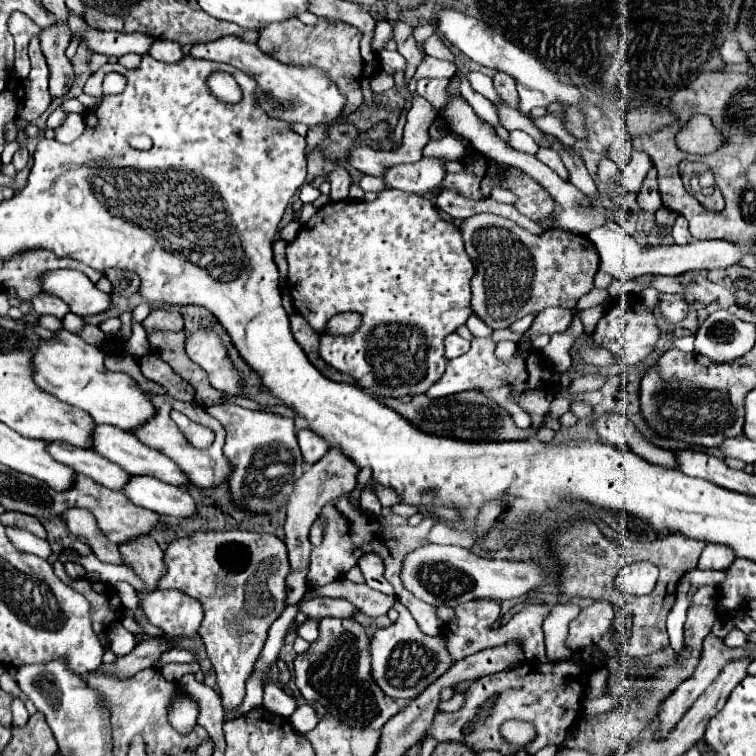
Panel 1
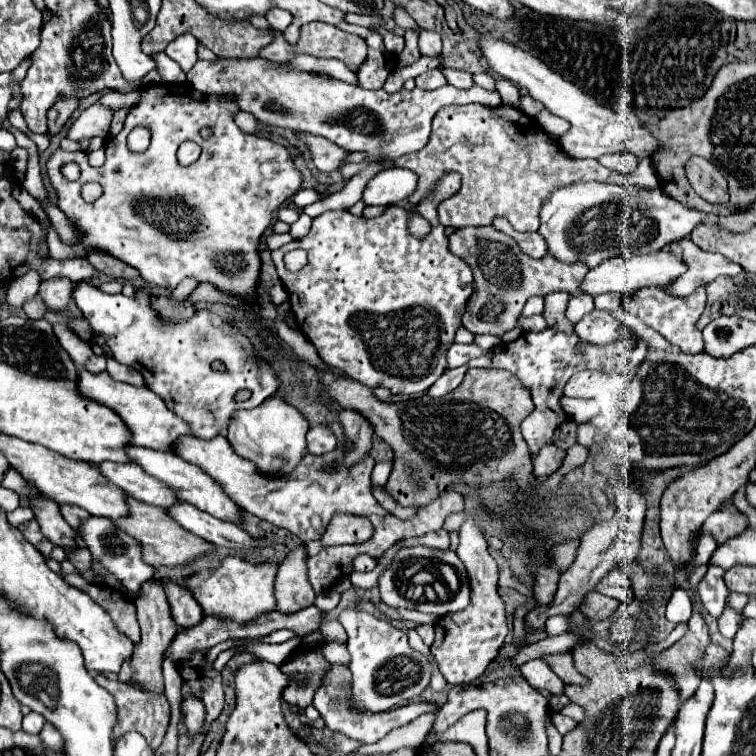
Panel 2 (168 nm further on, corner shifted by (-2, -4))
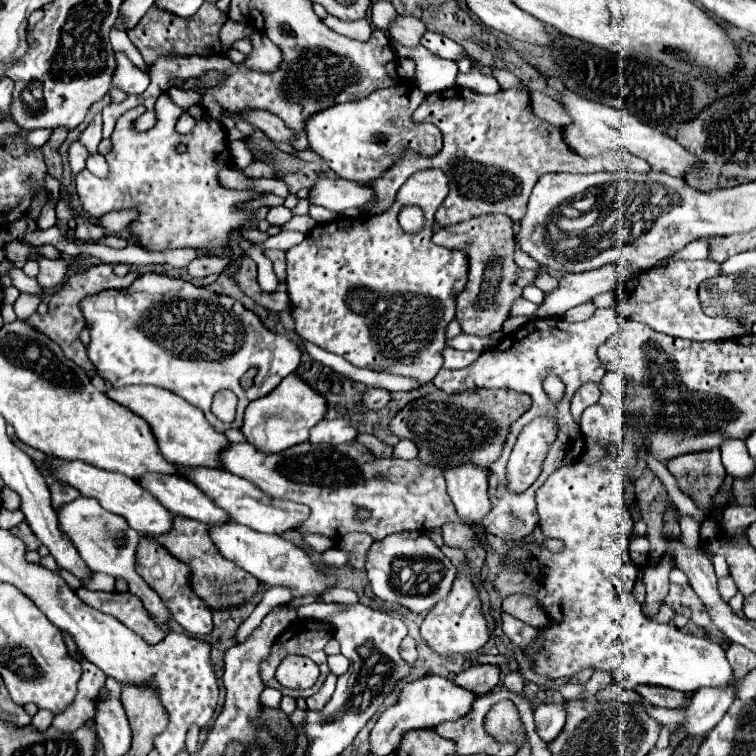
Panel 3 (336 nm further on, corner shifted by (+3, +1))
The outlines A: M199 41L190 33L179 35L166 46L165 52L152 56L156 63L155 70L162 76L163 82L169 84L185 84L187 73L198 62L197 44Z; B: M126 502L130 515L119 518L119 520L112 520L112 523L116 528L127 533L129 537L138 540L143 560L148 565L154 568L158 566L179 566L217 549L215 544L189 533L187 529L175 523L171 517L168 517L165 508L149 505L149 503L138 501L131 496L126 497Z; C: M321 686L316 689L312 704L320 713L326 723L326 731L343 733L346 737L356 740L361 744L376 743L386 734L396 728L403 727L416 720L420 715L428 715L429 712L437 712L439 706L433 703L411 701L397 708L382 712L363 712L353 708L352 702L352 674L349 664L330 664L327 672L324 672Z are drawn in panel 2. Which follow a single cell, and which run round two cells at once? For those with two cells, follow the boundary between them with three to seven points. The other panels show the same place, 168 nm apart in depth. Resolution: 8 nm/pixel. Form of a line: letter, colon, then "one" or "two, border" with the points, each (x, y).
A: two, border (165, 51), (176, 63), (186, 74)
B: one
C: one

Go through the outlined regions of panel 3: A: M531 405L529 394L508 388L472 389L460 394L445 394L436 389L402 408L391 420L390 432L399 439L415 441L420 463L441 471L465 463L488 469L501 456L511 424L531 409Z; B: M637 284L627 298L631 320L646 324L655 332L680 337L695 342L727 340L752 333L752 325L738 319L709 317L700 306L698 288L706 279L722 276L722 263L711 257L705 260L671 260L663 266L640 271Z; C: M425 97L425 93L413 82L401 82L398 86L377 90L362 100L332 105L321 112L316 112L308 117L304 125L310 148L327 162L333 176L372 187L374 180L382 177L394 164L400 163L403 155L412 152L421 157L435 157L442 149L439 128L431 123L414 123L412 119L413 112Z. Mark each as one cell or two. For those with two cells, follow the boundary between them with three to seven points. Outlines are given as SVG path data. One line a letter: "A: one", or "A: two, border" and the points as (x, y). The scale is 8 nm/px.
A: one
B: one
C: one

